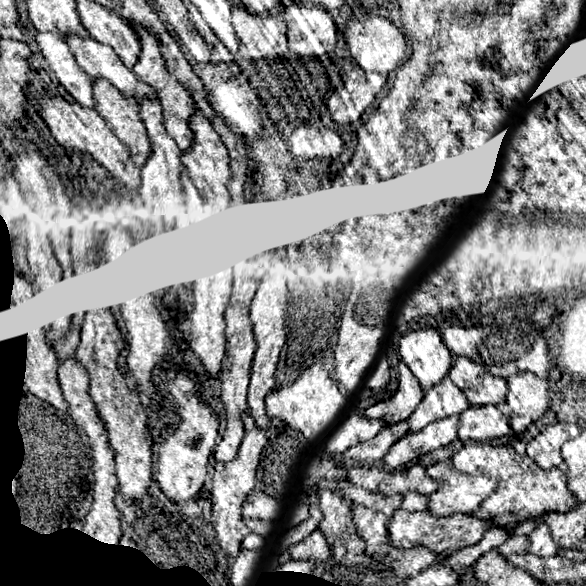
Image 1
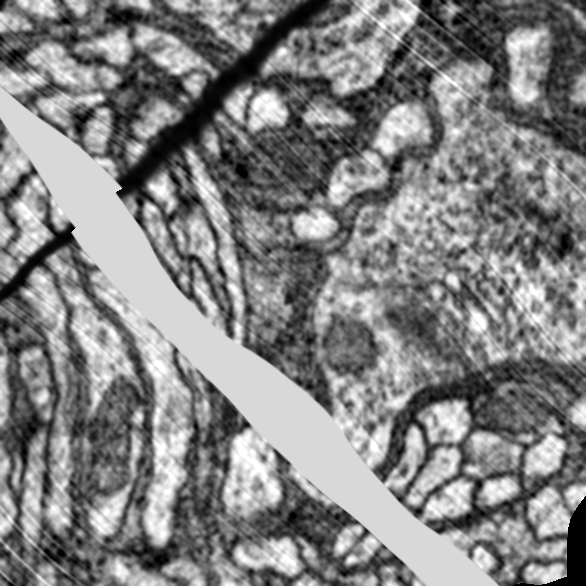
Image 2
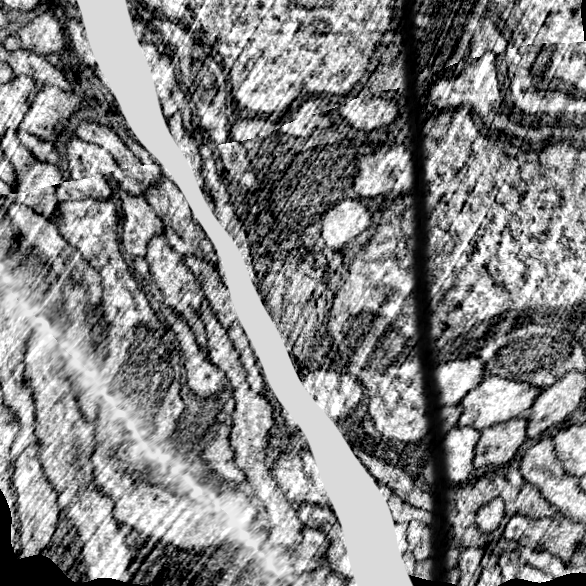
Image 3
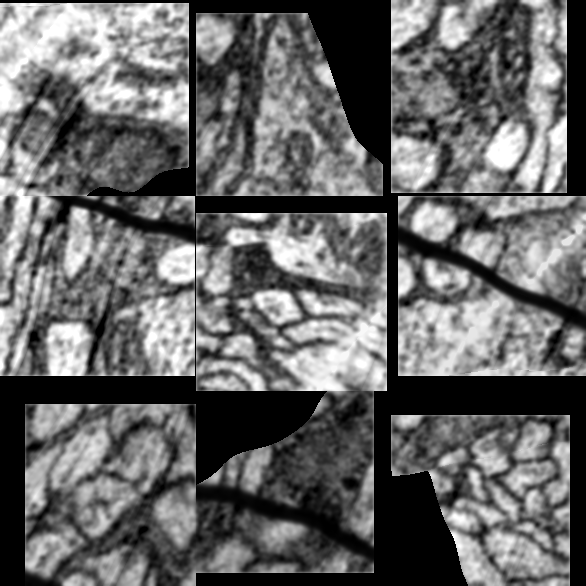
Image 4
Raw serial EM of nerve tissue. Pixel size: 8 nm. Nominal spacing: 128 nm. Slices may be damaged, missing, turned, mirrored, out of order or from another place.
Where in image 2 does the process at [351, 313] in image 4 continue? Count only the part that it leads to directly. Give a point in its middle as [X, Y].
[416, 449]

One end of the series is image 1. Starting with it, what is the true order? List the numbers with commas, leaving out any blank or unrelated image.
1, 2, 3, 4

